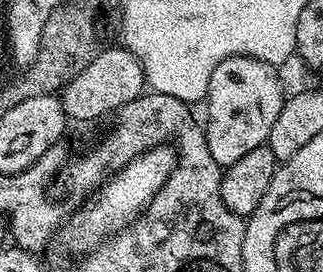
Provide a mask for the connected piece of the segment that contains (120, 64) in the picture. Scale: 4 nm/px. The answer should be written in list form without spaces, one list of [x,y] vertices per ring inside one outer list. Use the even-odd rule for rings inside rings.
[[[116,44],[108,50],[107,47],[100,49],[93,64],[89,64],[89,68],[73,76],[73,80],[63,87],[63,111],[67,113],[68,119],[75,121],[76,118],[79,122],[91,122],[105,114],[114,115],[125,104],[129,104],[129,100],[137,100],[144,90],[143,66],[137,60],[137,56],[132,50]]]

